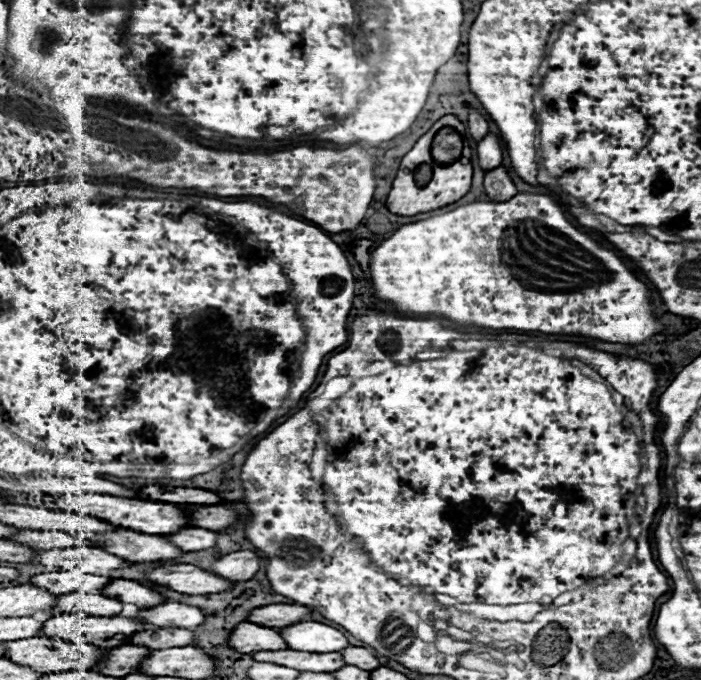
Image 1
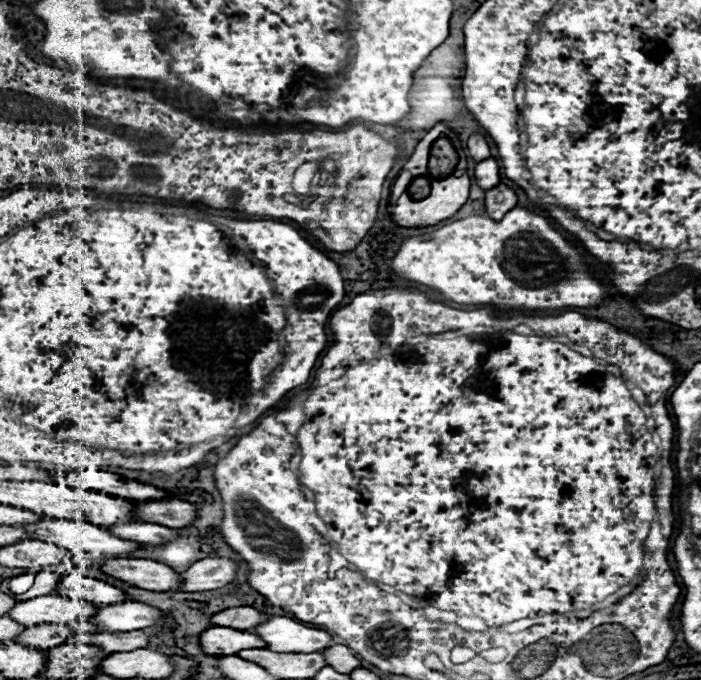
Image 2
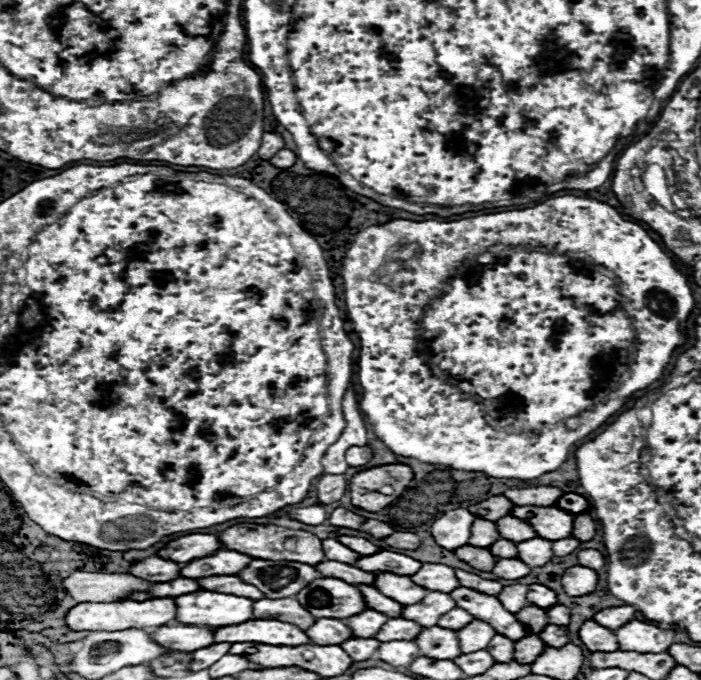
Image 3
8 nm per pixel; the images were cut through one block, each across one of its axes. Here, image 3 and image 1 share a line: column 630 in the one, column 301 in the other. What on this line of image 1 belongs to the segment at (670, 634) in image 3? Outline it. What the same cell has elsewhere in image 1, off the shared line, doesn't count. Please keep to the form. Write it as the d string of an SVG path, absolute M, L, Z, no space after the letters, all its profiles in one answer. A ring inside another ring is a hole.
M302 620L296 624L284 626L276 632L284 636L284 642L288 644L290 650L300 650L300 652L326 654L326 652L340 652L348 646L348 640L342 632L320 622Z

